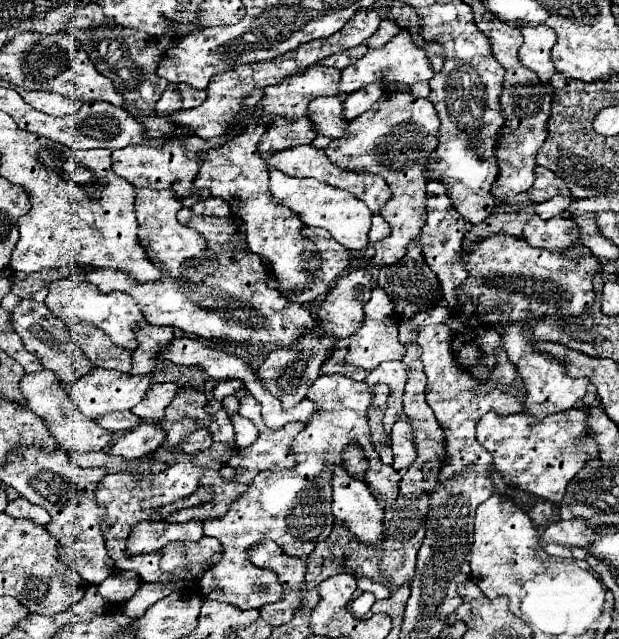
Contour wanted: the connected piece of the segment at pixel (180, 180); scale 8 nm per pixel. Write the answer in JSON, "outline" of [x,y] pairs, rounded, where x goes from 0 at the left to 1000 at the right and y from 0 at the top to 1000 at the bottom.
{"outline":[[[305,213],[302,219],[292,216],[247,216],[237,225],[215,225],[202,228],[195,235],[183,238],[183,269],[202,279],[218,294],[244,294],[244,297],[263,297],[273,294],[283,300],[286,310],[302,310],[305,304],[318,300],[312,291],[312,279],[318,275],[318,266],[325,263],[321,235],[331,232],[351,232],[363,225],[363,213],[351,213],[341,219],[328,219],[318,213]]]}

